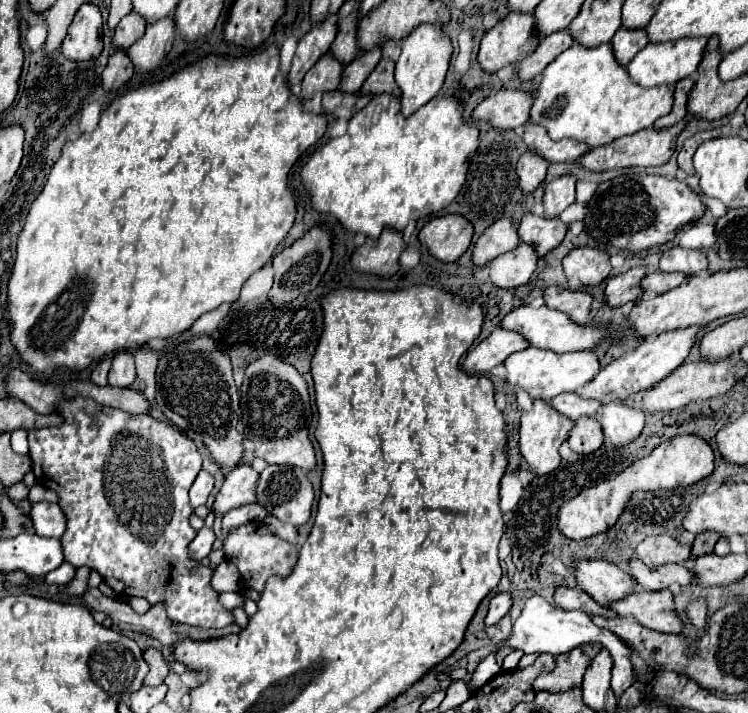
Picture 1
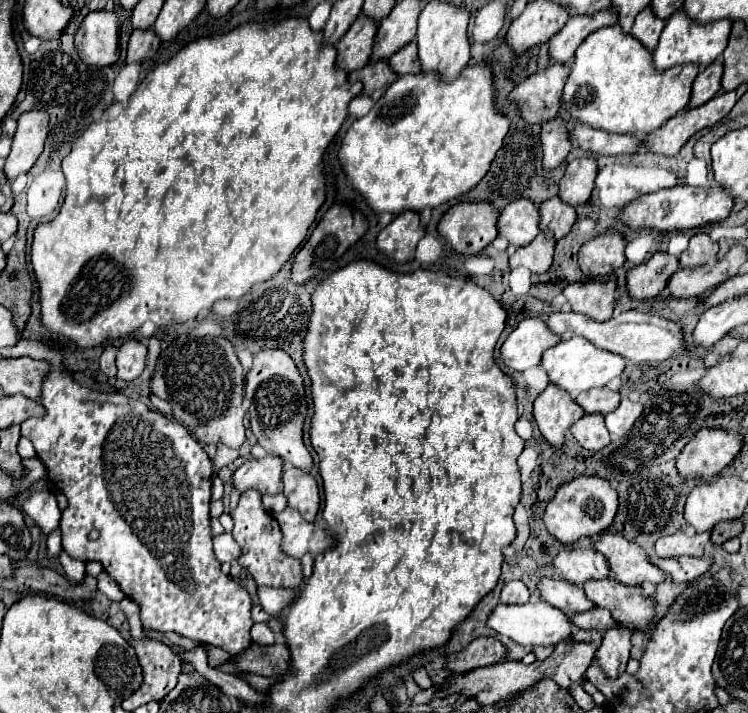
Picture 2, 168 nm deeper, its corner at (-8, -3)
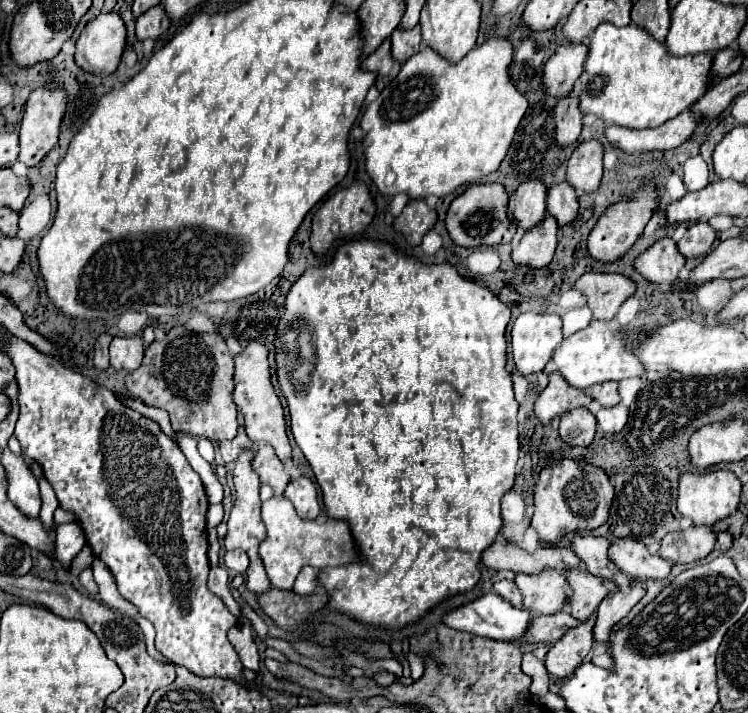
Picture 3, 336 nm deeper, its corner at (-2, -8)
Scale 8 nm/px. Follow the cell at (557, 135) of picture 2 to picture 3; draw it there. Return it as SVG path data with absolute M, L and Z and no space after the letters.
M570 93L566 99L560 99L554 107L554 141L560 147L572 145L580 131L582 131L582 113L578 111L578 99L574 99L574 93Z

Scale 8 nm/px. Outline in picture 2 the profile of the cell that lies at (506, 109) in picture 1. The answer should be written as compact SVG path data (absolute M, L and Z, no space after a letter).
M550 64L514 88L510 98L520 104L522 116L528 122L546 122L558 114L564 78L568 78L568 64Z

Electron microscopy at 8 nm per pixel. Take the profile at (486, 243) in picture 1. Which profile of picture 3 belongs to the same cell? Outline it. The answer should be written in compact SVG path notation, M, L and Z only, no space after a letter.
M532 179L522 183L514 195L510 195L508 213L522 227L524 231L530 231L532 227L540 225L546 217L546 187L540 183L540 179Z

